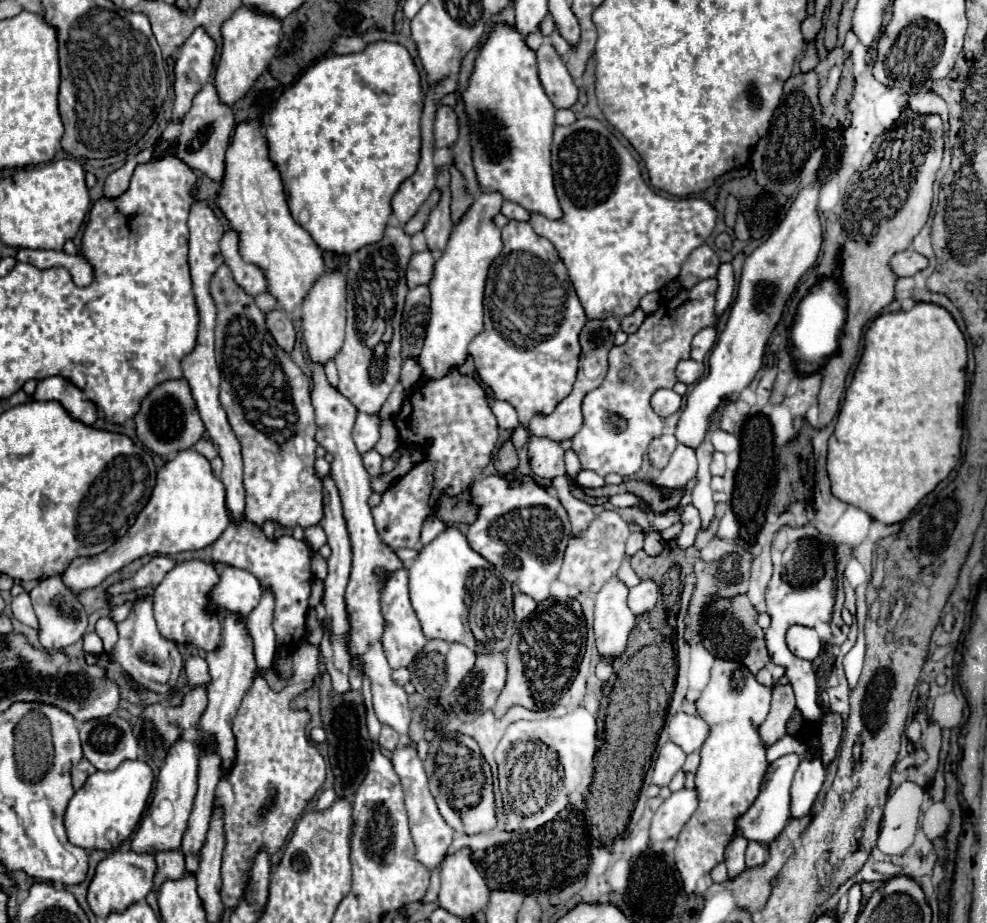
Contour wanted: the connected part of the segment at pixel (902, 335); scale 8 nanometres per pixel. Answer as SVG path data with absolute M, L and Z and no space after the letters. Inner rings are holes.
M916 303L910 311L896 311L896 313L886 313L876 317L866 335L864 335L864 353L860 357L860 363L854 371L852 383L846 389L844 395L844 403L836 421L836 429L834 435L828 441L828 477L832 483L832 493L850 505L860 507L862 511L866 511L870 517L874 517L880 523L892 525L892 523L900 523L904 521L910 511L930 493L934 491L934 487L944 481L948 477L948 473L956 467L958 459L960 459L960 441L962 441L962 427L960 427L960 405L964 403L964 391L966 391L966 361L968 361L968 351L966 351L966 339L960 331L960 327L956 325L956 321L952 319L952 315L934 303Z

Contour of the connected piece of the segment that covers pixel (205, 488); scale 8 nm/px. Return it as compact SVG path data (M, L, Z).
M184 449L170 455L166 465L158 471L150 501L140 511L136 523L128 529L128 533L104 553L94 557L76 557L62 573L62 583L76 595L84 589L100 585L110 573L122 569L138 557L176 555L182 551L196 551L212 545L212 541L216 541L216 537L230 523L224 497L224 485L212 475L210 461L204 455L200 455L196 449Z

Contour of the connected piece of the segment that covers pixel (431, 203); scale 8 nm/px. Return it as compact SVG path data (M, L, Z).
M434 189L432 195L428 197L428 201L424 201L424 205L418 209L418 213L404 225L404 231L406 231L408 235L414 235L414 233L422 231L424 225L426 225L426 221L428 221L430 211L438 205L438 201L440 201L440 189Z

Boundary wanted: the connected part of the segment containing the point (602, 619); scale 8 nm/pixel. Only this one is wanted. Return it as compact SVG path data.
M612 577L596 595L594 609L594 633L596 647L604 661L614 663L626 651L628 635L634 627L636 617L626 605L628 587Z

